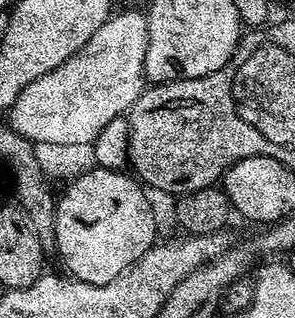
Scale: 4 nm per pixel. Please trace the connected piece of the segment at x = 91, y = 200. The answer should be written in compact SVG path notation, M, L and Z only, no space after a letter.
M97 166L65 188L56 202L55 251L60 252L75 279L87 284L110 282L157 243L156 216L148 201L149 193L135 175Z

